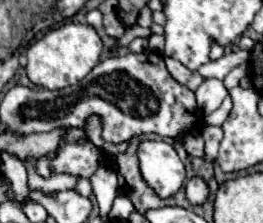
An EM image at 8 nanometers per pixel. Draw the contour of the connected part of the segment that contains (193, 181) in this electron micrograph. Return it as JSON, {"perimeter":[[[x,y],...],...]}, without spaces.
{"perimeter":[[[190,178],[186,184],[186,196],[192,204],[202,204],[208,198],[208,186],[200,178]]]}

